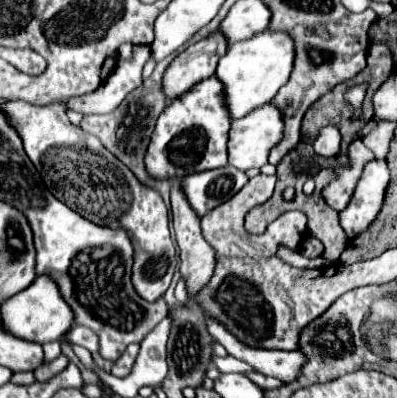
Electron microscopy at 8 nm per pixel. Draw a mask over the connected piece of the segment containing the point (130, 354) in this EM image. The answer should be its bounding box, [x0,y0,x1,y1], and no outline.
[111,345,139,377]

